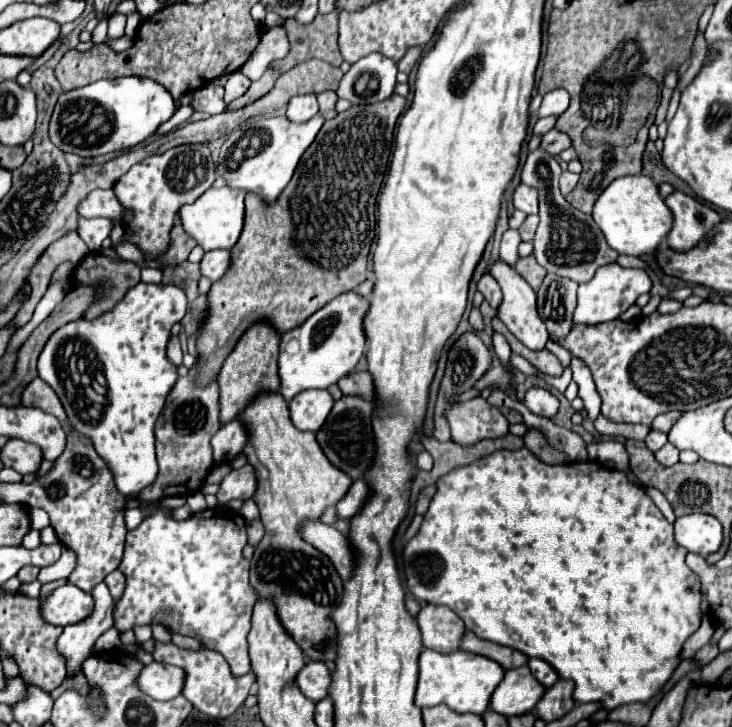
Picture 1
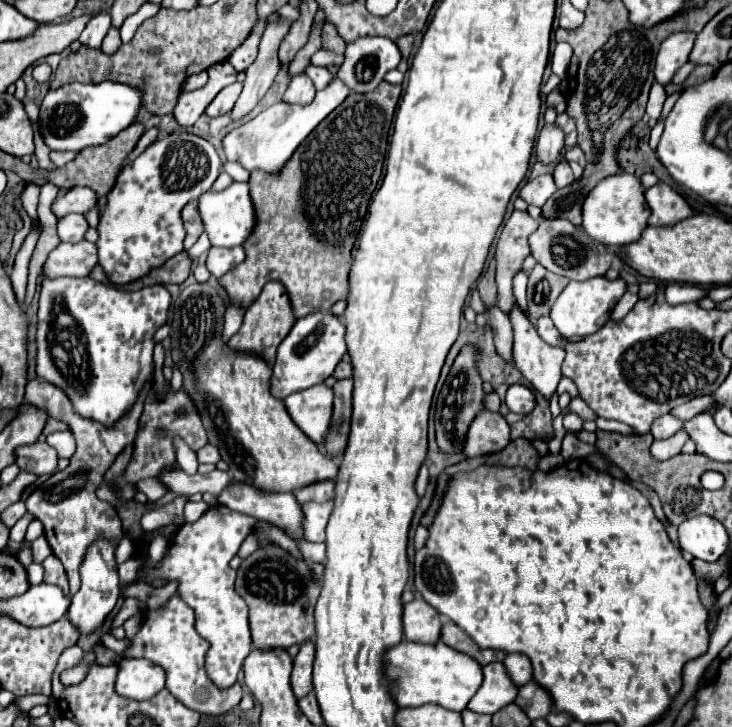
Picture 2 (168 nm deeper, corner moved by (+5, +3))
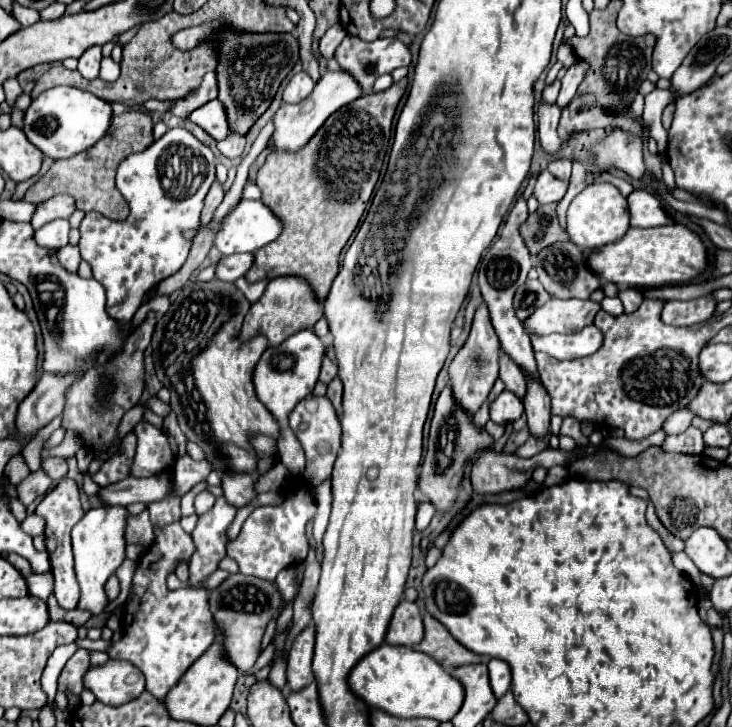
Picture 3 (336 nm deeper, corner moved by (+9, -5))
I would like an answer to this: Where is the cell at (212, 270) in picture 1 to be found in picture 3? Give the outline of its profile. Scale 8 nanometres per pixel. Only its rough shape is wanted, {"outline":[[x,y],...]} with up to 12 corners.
{"outline":[[254,255],[222,257],[216,277],[236,281],[248,273]]}

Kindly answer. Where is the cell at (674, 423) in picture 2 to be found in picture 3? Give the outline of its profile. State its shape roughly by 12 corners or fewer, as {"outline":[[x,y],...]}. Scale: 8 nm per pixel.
{"outline":[[682,407],[674,411],[662,425],[668,435],[688,429],[696,415]]}

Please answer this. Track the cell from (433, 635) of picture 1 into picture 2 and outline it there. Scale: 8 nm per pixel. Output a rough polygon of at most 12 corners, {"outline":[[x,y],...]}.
{"outline":[[424,599],[404,605],[404,637],[440,641],[440,613]]}

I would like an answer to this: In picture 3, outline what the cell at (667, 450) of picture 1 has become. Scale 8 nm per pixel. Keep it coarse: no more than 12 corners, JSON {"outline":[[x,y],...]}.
{"outline":[[702,431],[668,435],[664,451],[702,453]]}

